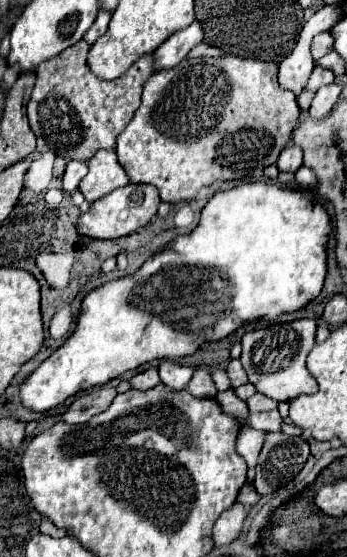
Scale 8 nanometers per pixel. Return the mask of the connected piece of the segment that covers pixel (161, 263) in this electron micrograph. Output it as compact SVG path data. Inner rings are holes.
M253 182L253 184L241 184L233 190L220 191L205 204L205 208L201 210L201 218L199 224L195 226L193 232L189 234L181 234L177 236L165 250L155 252L149 260L143 262L143 266L139 270L135 270L133 274L127 274L123 278L111 280L101 284L99 288L91 290L83 302L81 302L81 310L77 316L77 326L75 332L47 358L39 364L39 368L35 372L31 372L25 382L21 384L21 404L33 412L49 412L53 408L57 408L59 404L63 404L69 396L77 394L79 390L89 390L97 384L107 384L109 380L121 376L123 372L135 370L145 362L151 360L163 360L163 358L183 358L193 354L203 342L217 342L225 336L229 336L231 332L235 332L239 326L243 326L245 322L257 320L257 318L277 318L285 312L295 312L299 308L303 308L309 300L313 300L315 296L319 296L321 288L323 288L323 280L327 274L327 260L325 260L325 244L327 244L327 236L331 234L331 224L329 224L329 214L325 212L325 208L315 202L309 192L305 190L289 190L288 187L283 187L275 183L269 182ZM149 310L165 310L165 320L161 316L157 316L155 312L151 314Z

